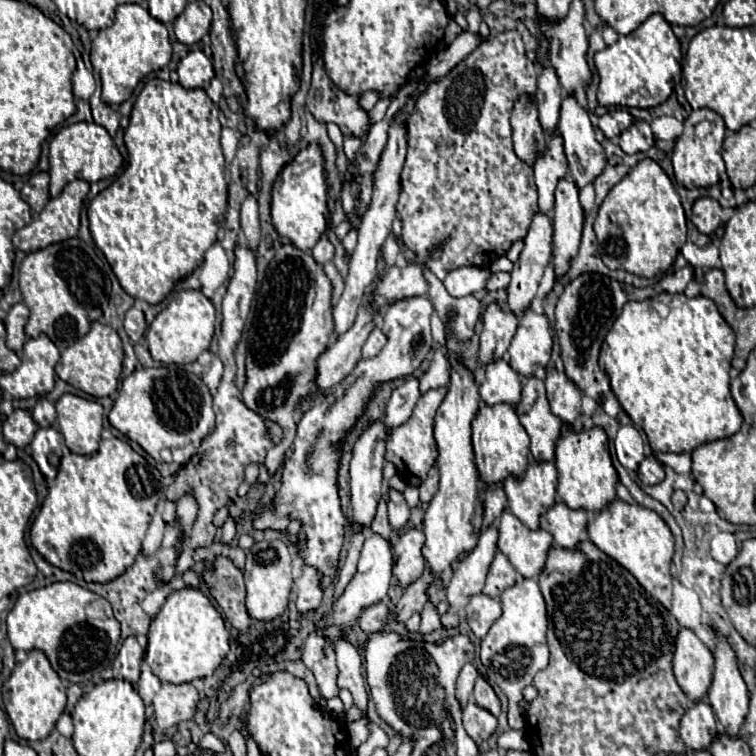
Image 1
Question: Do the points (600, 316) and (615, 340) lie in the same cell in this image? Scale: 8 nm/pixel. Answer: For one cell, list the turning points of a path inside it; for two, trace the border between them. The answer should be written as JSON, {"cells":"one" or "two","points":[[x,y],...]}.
{"cells":"two","points":[[610,391],[610,381],[598,362],[600,350],[605,342],[607,333],[621,314],[625,303],[630,301]]}

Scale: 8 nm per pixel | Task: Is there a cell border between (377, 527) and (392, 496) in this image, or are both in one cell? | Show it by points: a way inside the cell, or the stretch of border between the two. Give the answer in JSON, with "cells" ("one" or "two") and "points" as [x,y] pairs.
{"cells":"two","points":[[386,496],[388,505],[388,518],[393,533]]}

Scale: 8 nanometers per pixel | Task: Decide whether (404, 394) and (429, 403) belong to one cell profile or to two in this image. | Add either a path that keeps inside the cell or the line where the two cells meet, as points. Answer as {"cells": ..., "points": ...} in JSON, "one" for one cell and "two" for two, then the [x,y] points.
{"cells":"two","points":[[389,435],[397,427],[400,427],[409,420],[414,406],[422,394]]}

